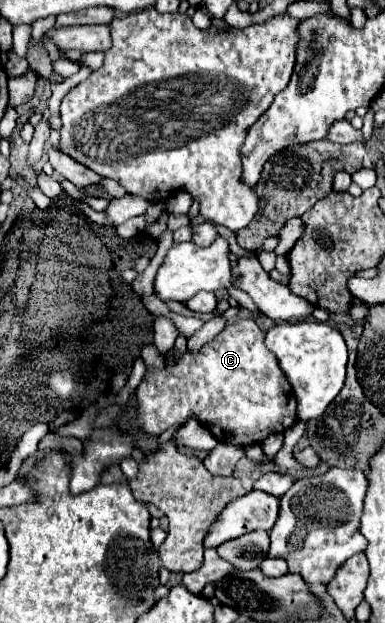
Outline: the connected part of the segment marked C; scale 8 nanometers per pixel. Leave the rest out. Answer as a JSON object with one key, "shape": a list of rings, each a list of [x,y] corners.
{"shape":[[[239,319],[227,325],[211,343],[205,343],[197,353],[185,351],[175,365],[165,365],[163,369],[147,367],[143,381],[137,385],[137,415],[135,423],[145,435],[161,435],[169,427],[183,425],[191,415],[205,425],[213,437],[221,443],[231,443],[239,447],[263,443],[273,433],[283,433],[297,421],[297,399],[291,391],[291,383],[283,375],[275,355],[263,343],[265,333],[257,327],[253,319]]]}

